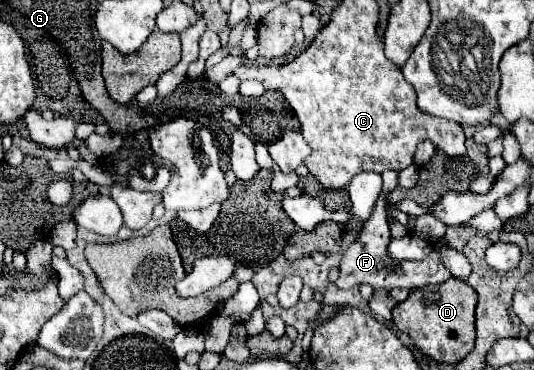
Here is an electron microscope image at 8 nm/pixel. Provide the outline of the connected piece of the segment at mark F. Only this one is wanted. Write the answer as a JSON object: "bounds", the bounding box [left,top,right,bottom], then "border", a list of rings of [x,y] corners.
{"bounds":[335,171,451,289],"border":[[[383,171],[383,191],[377,199],[377,205],[373,209],[373,215],[369,221],[365,221],[359,237],[347,247],[343,261],[339,265],[339,279],[335,281],[335,285],[339,289],[351,289],[353,285],[361,285],[367,283],[373,289],[395,289],[395,287],[407,287],[407,289],[417,289],[429,283],[445,283],[451,277],[451,271],[443,265],[441,255],[439,255],[439,243],[433,247],[433,251],[423,259],[423,261],[401,261],[401,263],[393,263],[387,257],[387,245],[391,241],[389,235],[389,223],[387,223],[387,211],[385,211],[385,193],[393,191],[399,185],[399,173],[397,171]]]}

